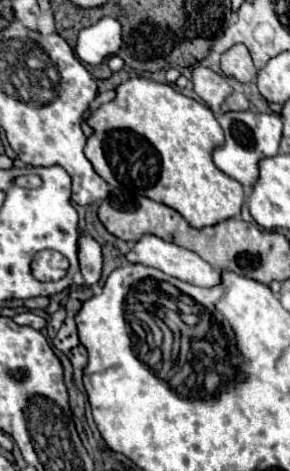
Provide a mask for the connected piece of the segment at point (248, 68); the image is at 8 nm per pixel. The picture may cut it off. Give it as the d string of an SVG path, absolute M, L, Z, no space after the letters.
M234 44L230 50L226 50L220 58L220 68L226 76L232 76L240 82L252 82L258 74L244 44Z

